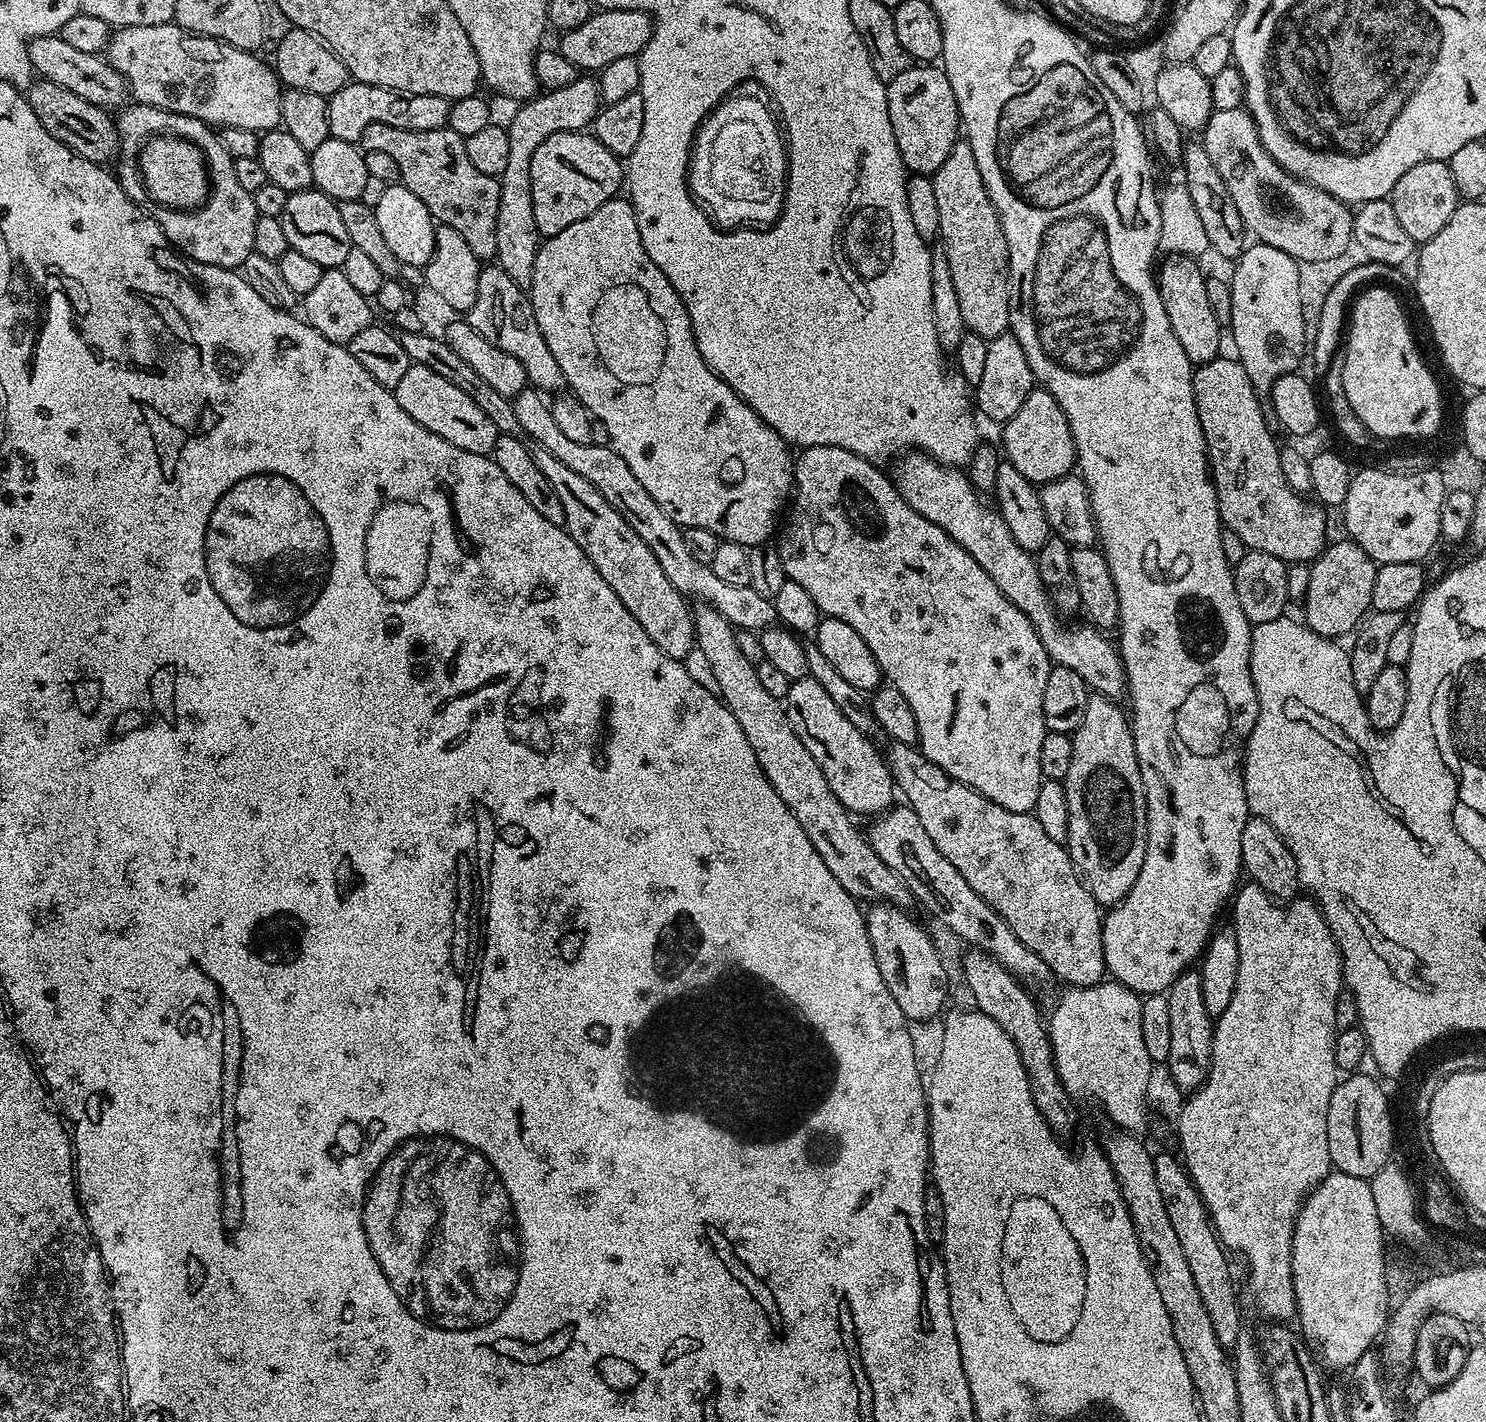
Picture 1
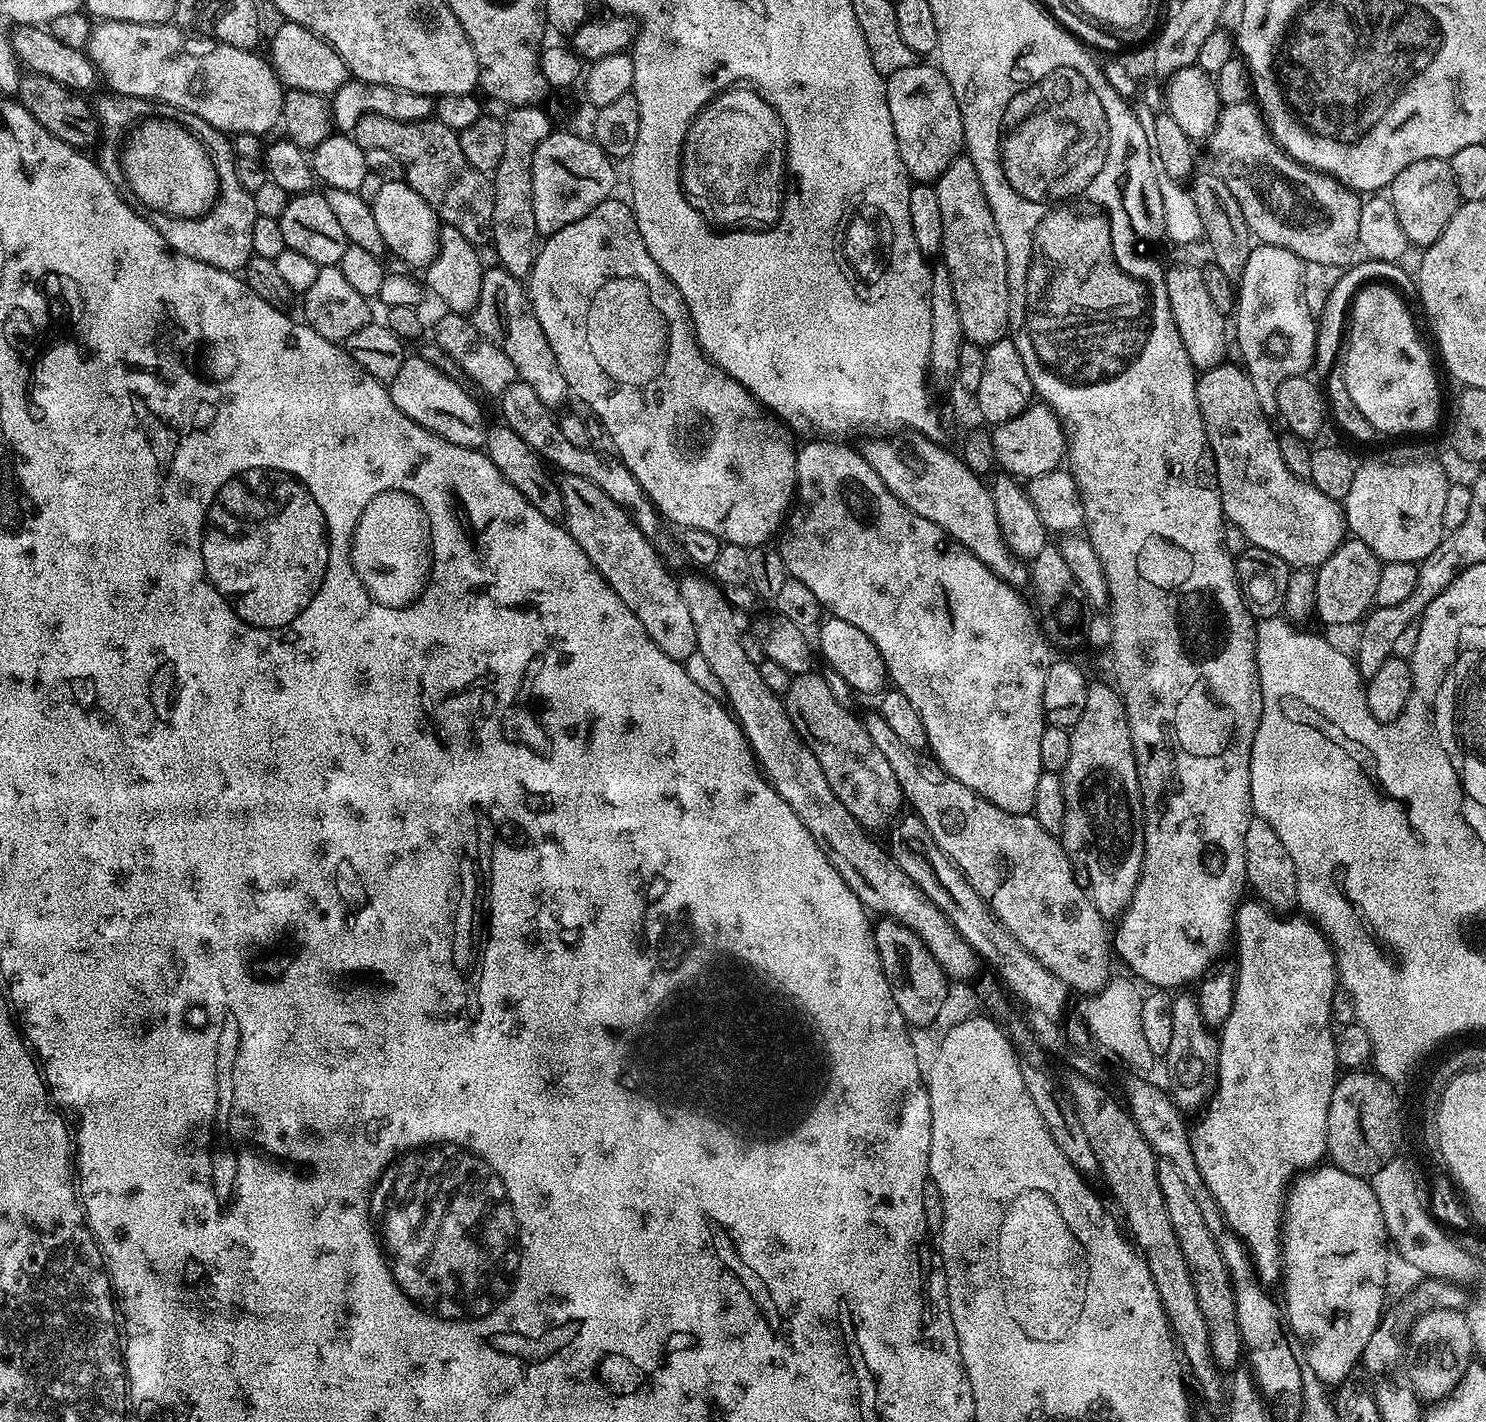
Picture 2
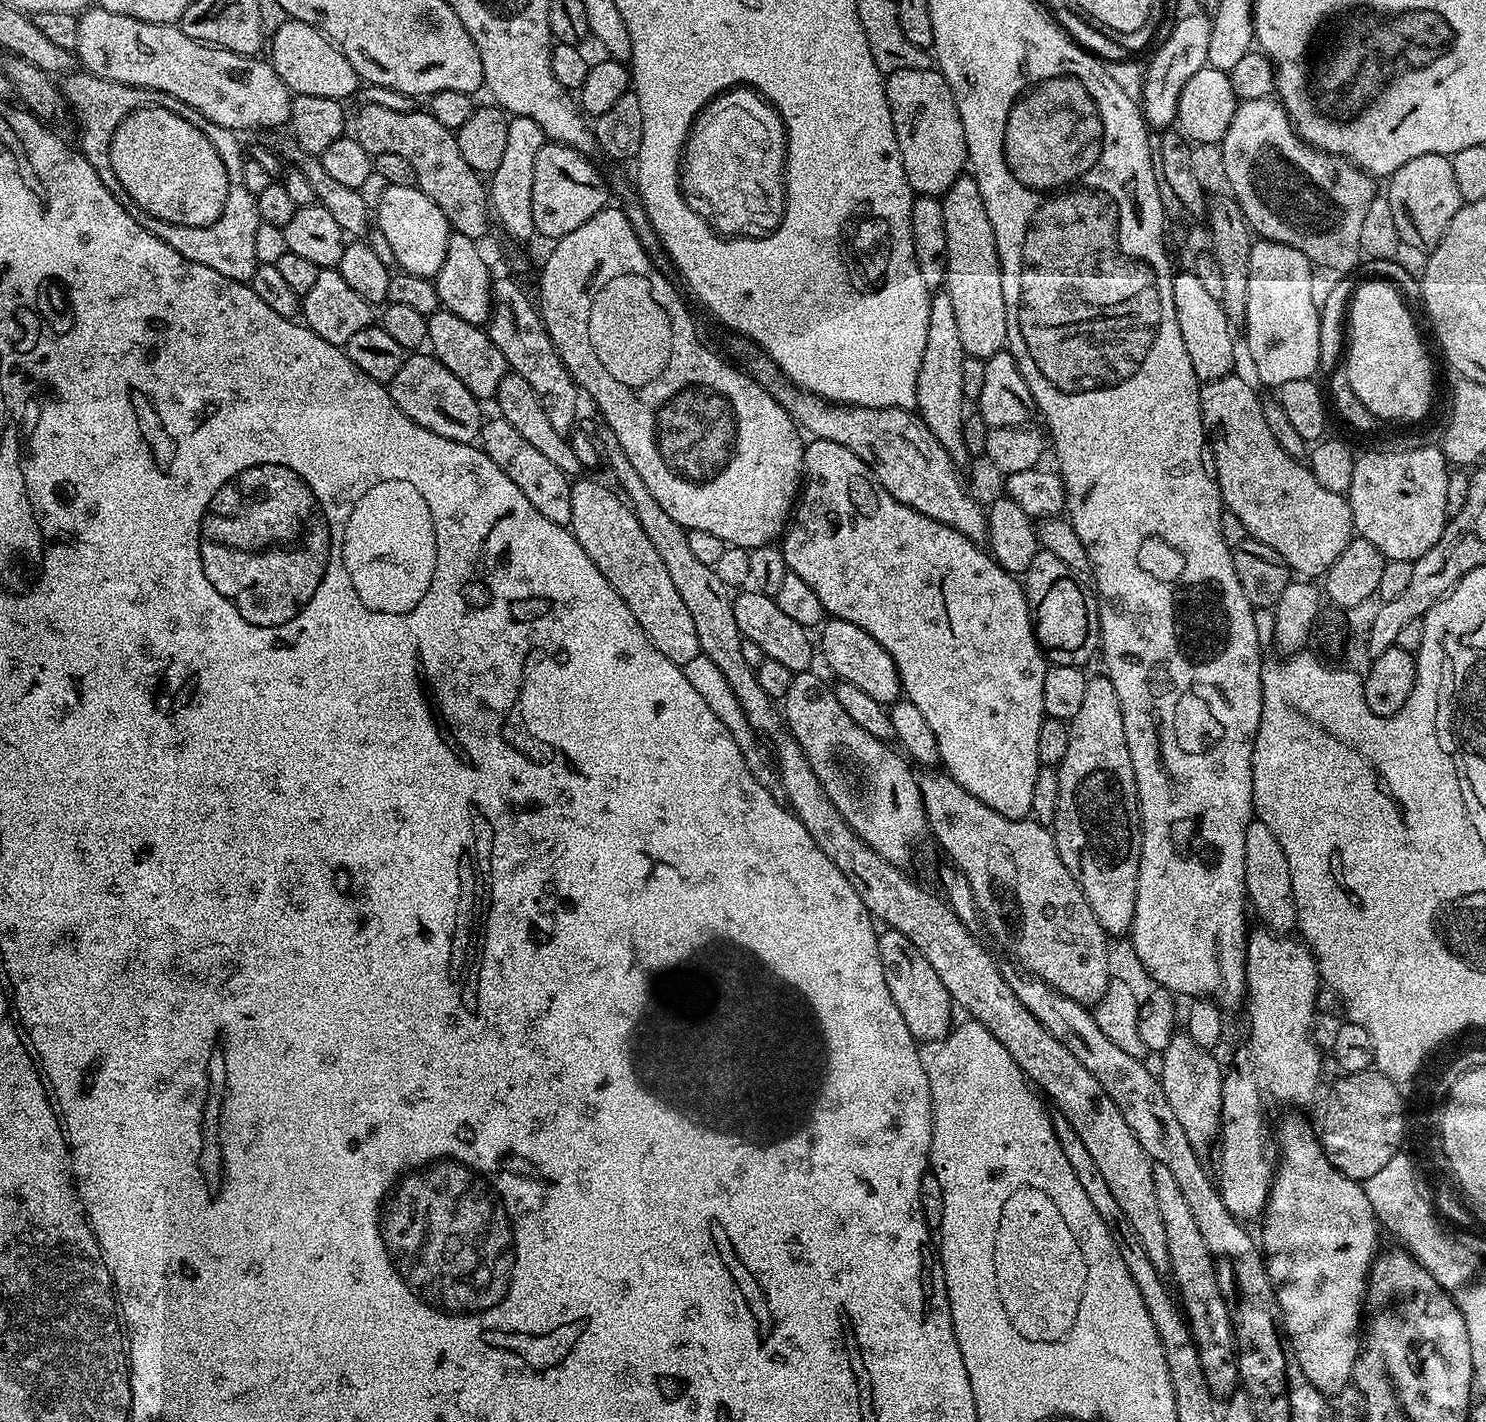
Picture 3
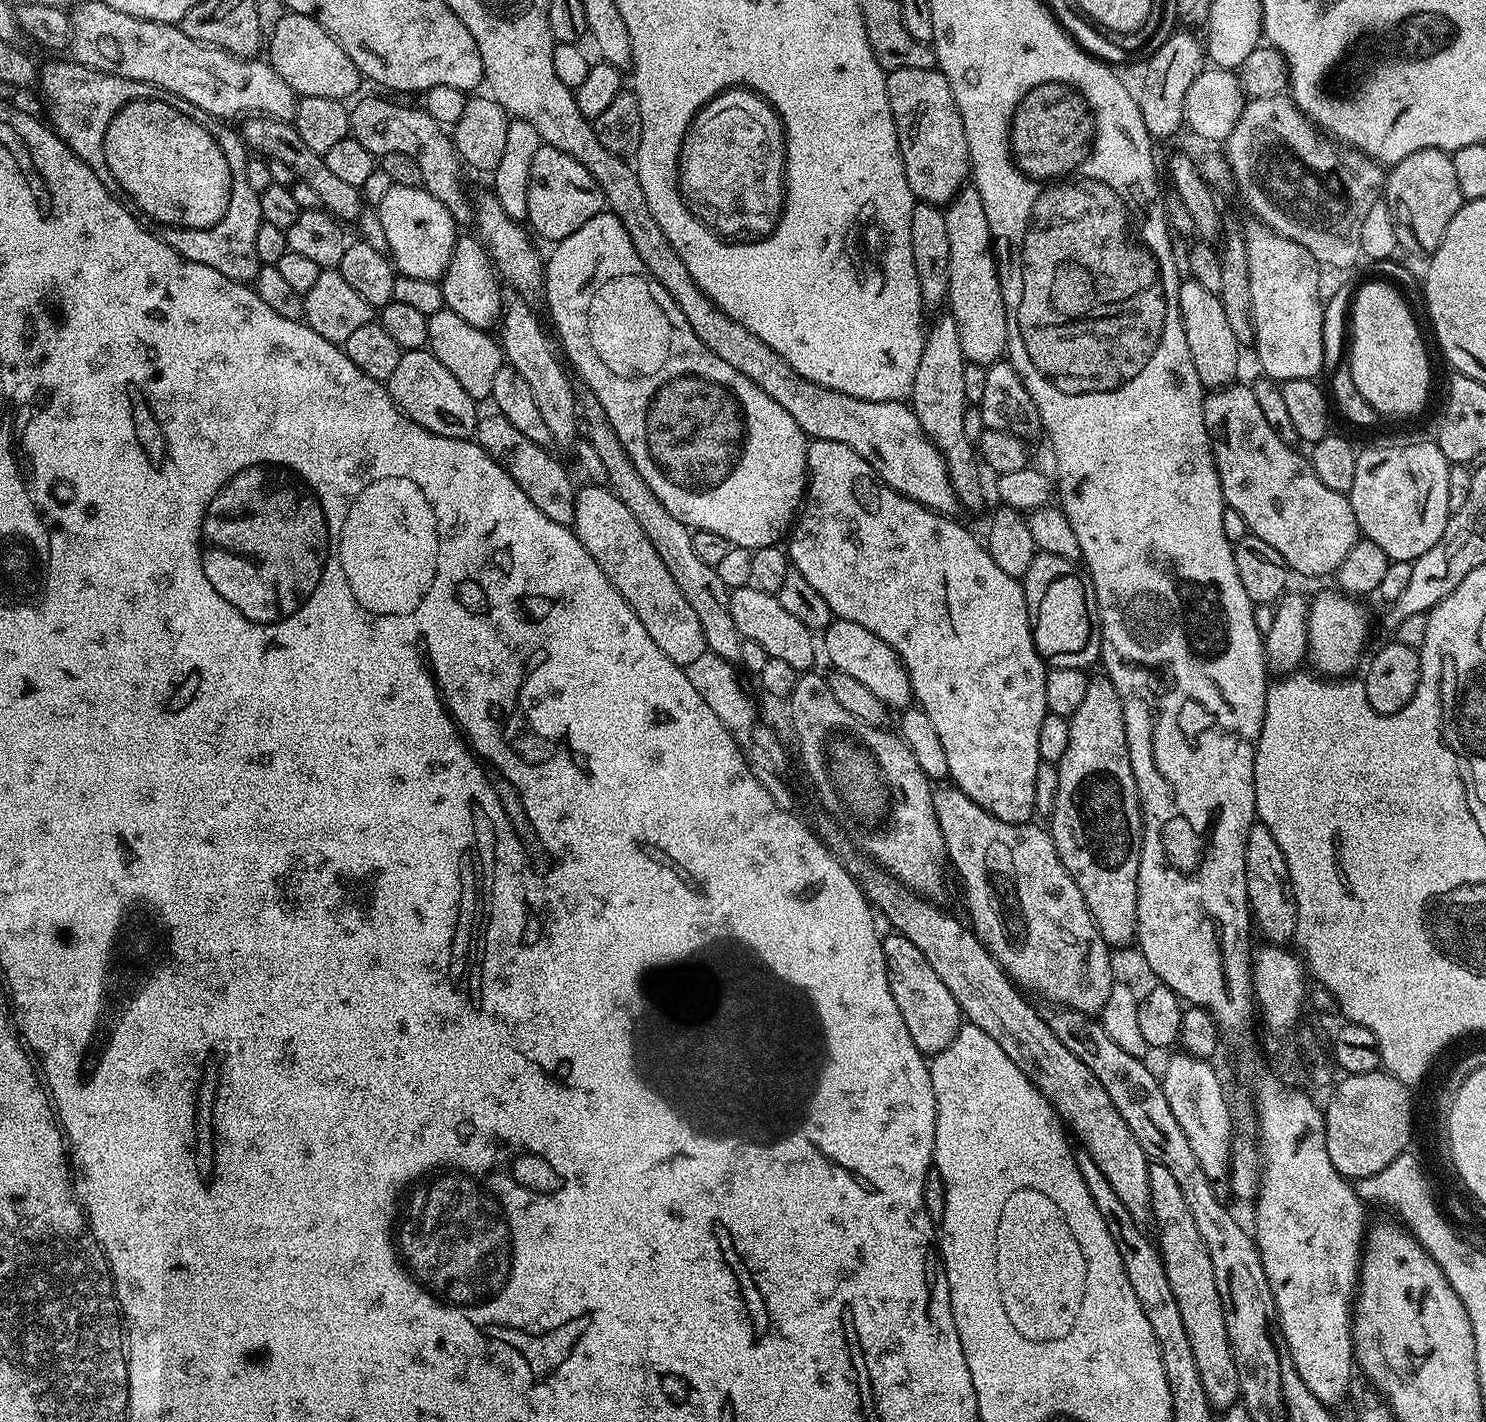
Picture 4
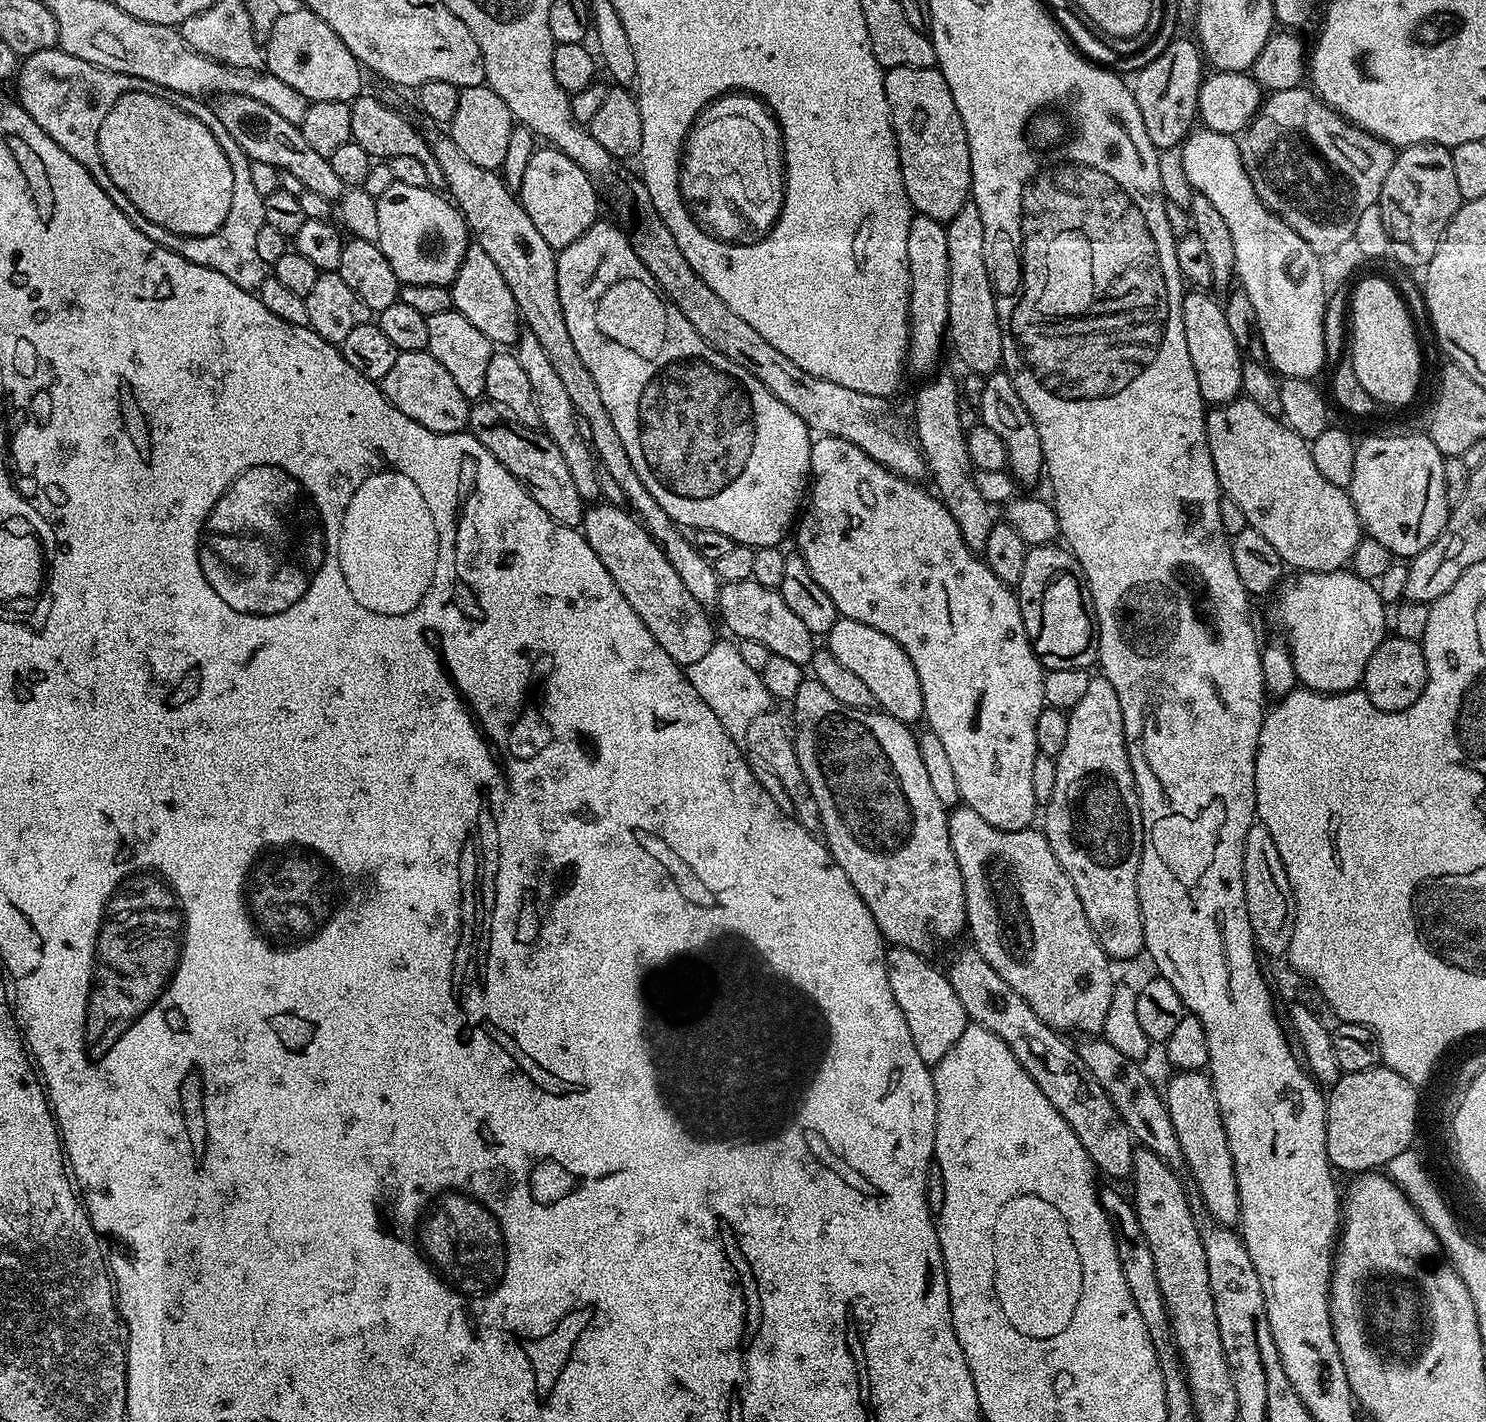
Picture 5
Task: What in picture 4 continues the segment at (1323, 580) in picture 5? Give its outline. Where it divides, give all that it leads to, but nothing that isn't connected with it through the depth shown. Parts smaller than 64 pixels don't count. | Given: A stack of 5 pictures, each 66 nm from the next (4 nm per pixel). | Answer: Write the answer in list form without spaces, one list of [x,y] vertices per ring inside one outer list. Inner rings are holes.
[[[1343,591],[1320,592],[1310,600],[1308,609],[1308,651],[1317,673],[1328,678],[1344,678],[1356,668],[1364,643],[1368,640],[1368,612],[1359,599]]]

